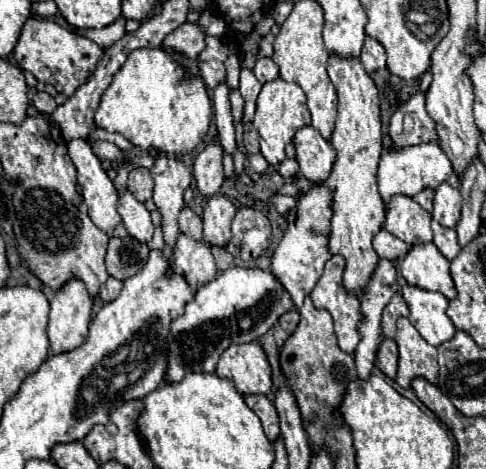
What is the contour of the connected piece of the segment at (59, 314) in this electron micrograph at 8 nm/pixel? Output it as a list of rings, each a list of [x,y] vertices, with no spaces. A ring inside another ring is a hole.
[[[71,279],[51,297],[47,337],[53,353],[65,353],[81,347],[87,339],[93,299],[79,279]]]

